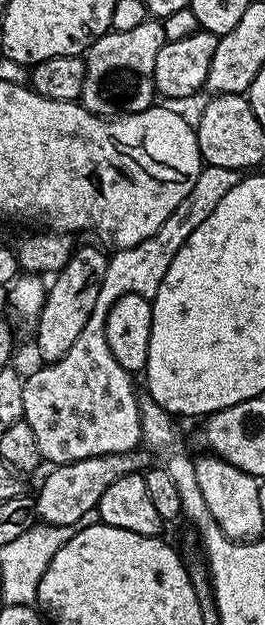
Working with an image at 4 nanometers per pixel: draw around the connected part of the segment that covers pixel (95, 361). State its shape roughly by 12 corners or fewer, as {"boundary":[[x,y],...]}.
{"boundary":[[206,165],[156,235],[109,254],[76,343],[22,383],[43,462],[132,453],[135,378],[108,311],[153,299],[180,247],[236,187]]}

